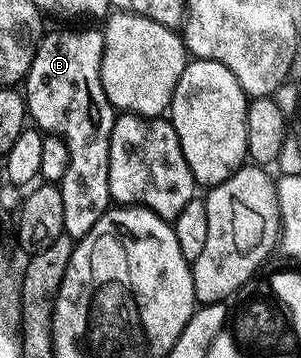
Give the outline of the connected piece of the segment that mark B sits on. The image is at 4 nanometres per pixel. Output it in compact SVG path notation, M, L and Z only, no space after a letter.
M50 31L43 34L38 42L36 57L28 69L24 80L24 98L29 118L38 123L46 123L45 130L62 136L68 145L68 173L60 181L64 197L64 232L77 241L90 232L92 225L100 221L105 211L111 210L110 182L110 138L116 118L116 108L108 101L100 77L104 41L102 31Z

